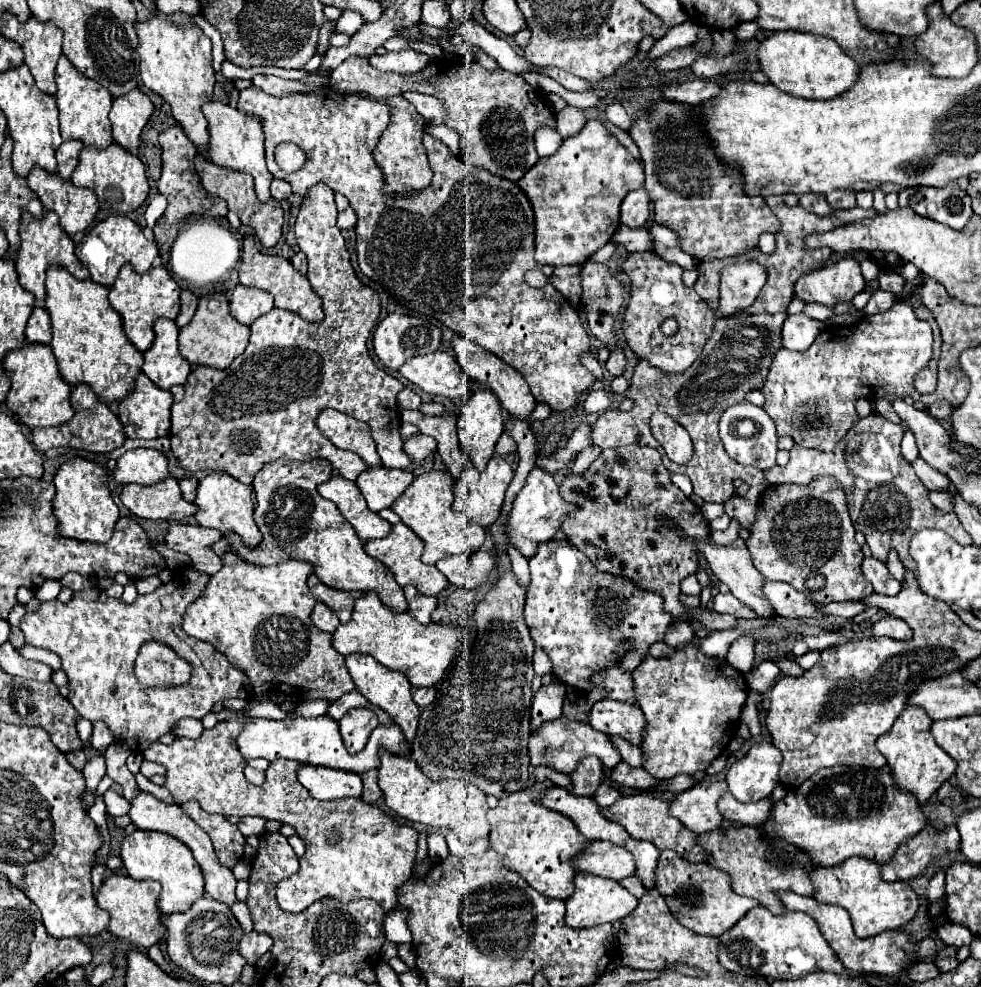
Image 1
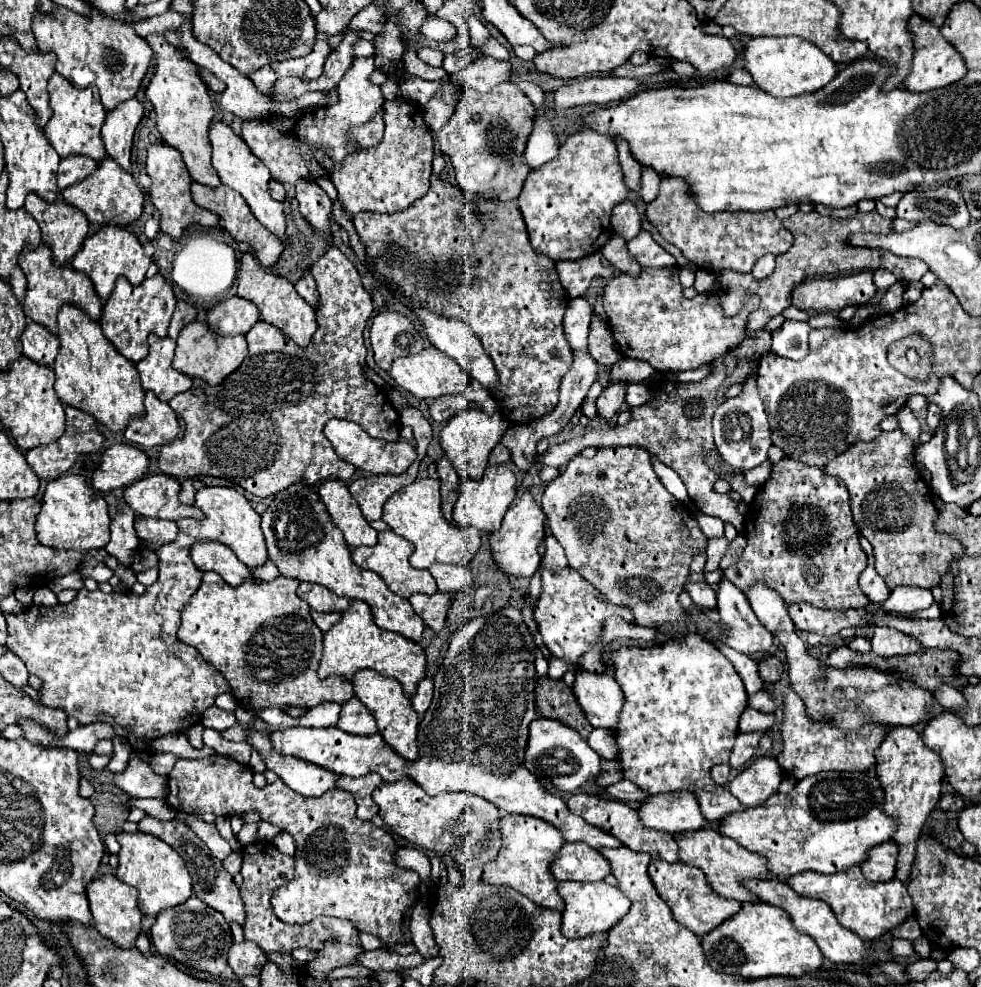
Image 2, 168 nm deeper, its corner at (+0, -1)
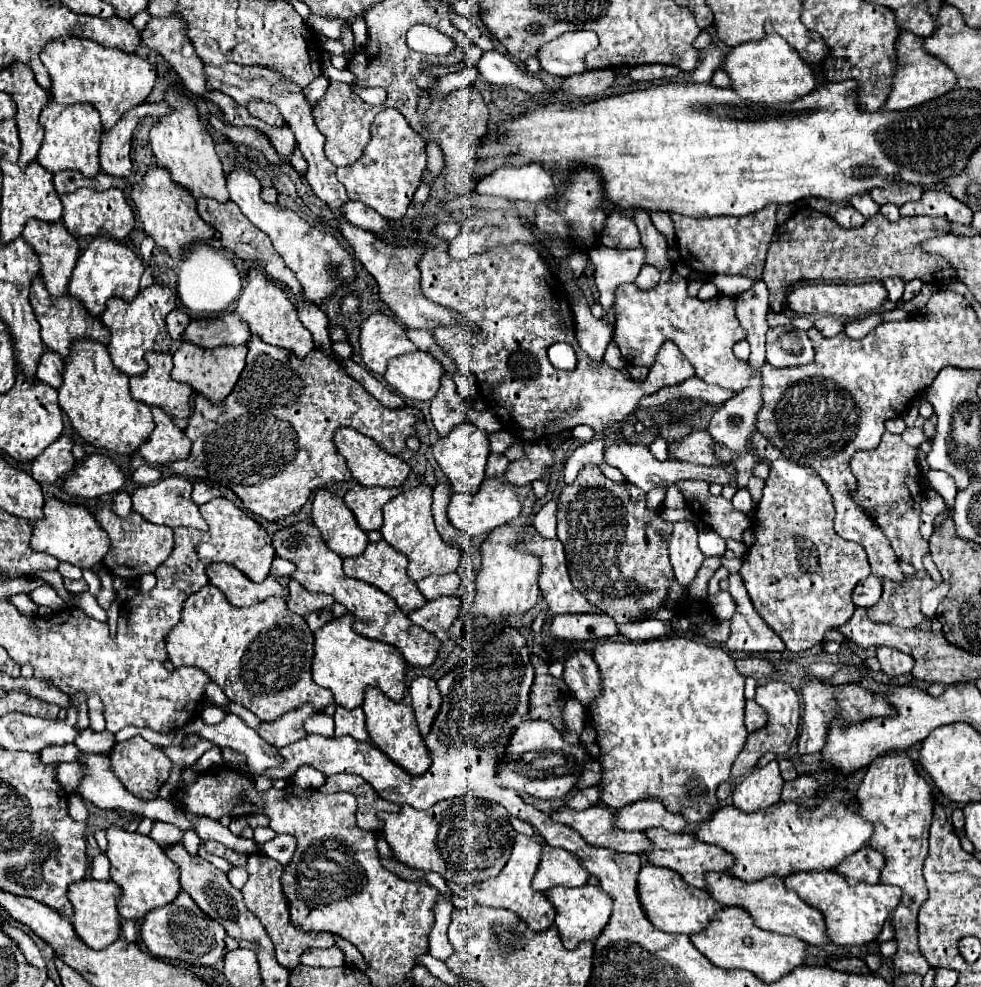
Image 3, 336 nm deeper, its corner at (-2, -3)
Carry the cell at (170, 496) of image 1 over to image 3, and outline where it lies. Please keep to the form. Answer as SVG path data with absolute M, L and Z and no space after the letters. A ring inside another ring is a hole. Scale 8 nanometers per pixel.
M170 475L160 479L158 483L152 485L140 485L138 489L134 489L132 493L132 509L138 511L144 519L158 523L158 525L168 525L168 527L194 527L194 529L202 529L206 531L208 525L202 519L198 505L192 501L190 497L192 493L192 483L186 477L180 475Z

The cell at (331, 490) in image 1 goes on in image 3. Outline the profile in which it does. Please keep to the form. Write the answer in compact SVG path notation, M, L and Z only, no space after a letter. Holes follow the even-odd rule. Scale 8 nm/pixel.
M320 489L312 503L312 519L318 523L318 529L326 545L340 557L358 557L364 553L368 535L358 529L354 513L346 509L342 497Z

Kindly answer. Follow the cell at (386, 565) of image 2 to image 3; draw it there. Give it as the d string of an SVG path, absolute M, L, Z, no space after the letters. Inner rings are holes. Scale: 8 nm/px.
M384 539L378 541L378 543L370 543L366 547L366 551L358 557L346 557L344 559L344 573L348 577L356 577L356 579L362 579L362 581L368 581L370 585L378 587L380 591L384 591L386 595L390 595L398 607L404 611L404 613L410 613L412 609L418 609L426 603L426 597L420 593L416 581L412 581L408 575L406 575L406 567L408 567L408 559L404 553L398 553L392 545L388 545Z

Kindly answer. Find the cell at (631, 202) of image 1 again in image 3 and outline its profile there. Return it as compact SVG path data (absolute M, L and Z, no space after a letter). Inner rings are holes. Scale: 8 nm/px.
M614 211L606 219L606 227L602 231L600 243L606 247L616 247L616 249L634 249L640 245L640 233L638 227L634 225L634 219L628 217L626 213Z

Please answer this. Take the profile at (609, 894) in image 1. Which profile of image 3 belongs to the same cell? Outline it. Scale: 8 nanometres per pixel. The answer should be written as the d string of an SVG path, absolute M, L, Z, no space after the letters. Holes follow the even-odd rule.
M584 885L584 887L576 887L576 889L554 887L554 889L546 891L546 897L556 907L558 915L556 915L554 925L558 927L562 945L566 949L574 949L582 941L594 941L602 933L602 929L608 925L610 915L612 915L612 905L614 905L612 897L596 885Z

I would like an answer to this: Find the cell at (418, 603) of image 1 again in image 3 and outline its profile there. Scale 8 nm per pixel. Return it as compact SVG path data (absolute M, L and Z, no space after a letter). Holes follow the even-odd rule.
M438 597L434 601L428 601L424 607L414 609L410 613L410 619L412 623L420 625L430 633L440 633L440 631L448 631L448 627L458 617L458 611L460 611L458 597Z

